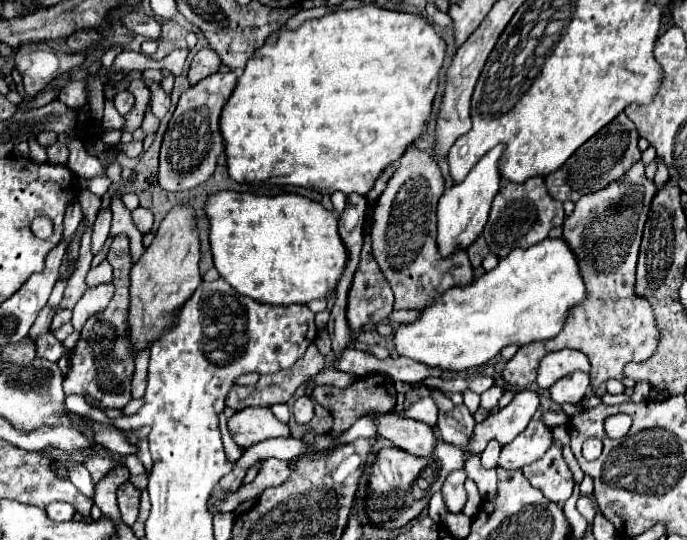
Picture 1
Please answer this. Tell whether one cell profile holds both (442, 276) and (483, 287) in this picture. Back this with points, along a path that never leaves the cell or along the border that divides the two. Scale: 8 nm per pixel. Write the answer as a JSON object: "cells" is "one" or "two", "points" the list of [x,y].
{"cells":"two","points":[[421,311],[423,307],[433,303],[438,296],[447,292],[450,288],[469,286],[475,280]]}

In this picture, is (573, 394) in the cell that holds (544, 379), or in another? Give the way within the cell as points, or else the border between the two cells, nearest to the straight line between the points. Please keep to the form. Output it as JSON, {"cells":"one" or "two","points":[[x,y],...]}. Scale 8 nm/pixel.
{"cells":"two","points":[[549,389],[558,380],[560,380],[560,378],[565,378],[566,376],[573,374],[574,372],[589,372]]}

